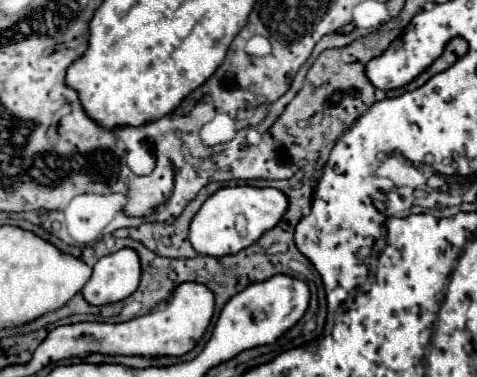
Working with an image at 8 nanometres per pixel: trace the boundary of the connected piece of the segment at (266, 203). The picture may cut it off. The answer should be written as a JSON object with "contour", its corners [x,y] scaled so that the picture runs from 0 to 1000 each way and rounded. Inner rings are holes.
{"contour":[[[501,491],[501,496],[468,496],[451,507],[417,554],[417,565],[405,576],[400,602],[396,602],[396,639],[405,660],[421,676],[447,676],[447,682],[468,682],[497,671],[526,645],[535,645],[560,607],[577,602],[585,592],[585,576],[593,576],[593,554],[602,554],[602,523],[585,501],[568,496],[522,496],[522,491]],[[497,570],[518,576],[518,623],[505,623],[493,607],[493,581]]]}

